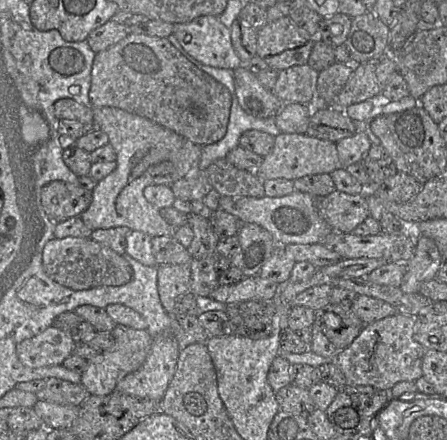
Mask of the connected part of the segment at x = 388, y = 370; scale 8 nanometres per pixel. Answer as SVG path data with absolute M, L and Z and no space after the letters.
M397 312L365 324L353 342L337 351L333 357L347 384L390 390L399 382L415 382L422 377L422 360L426 349L414 339L414 323L413 316Z

